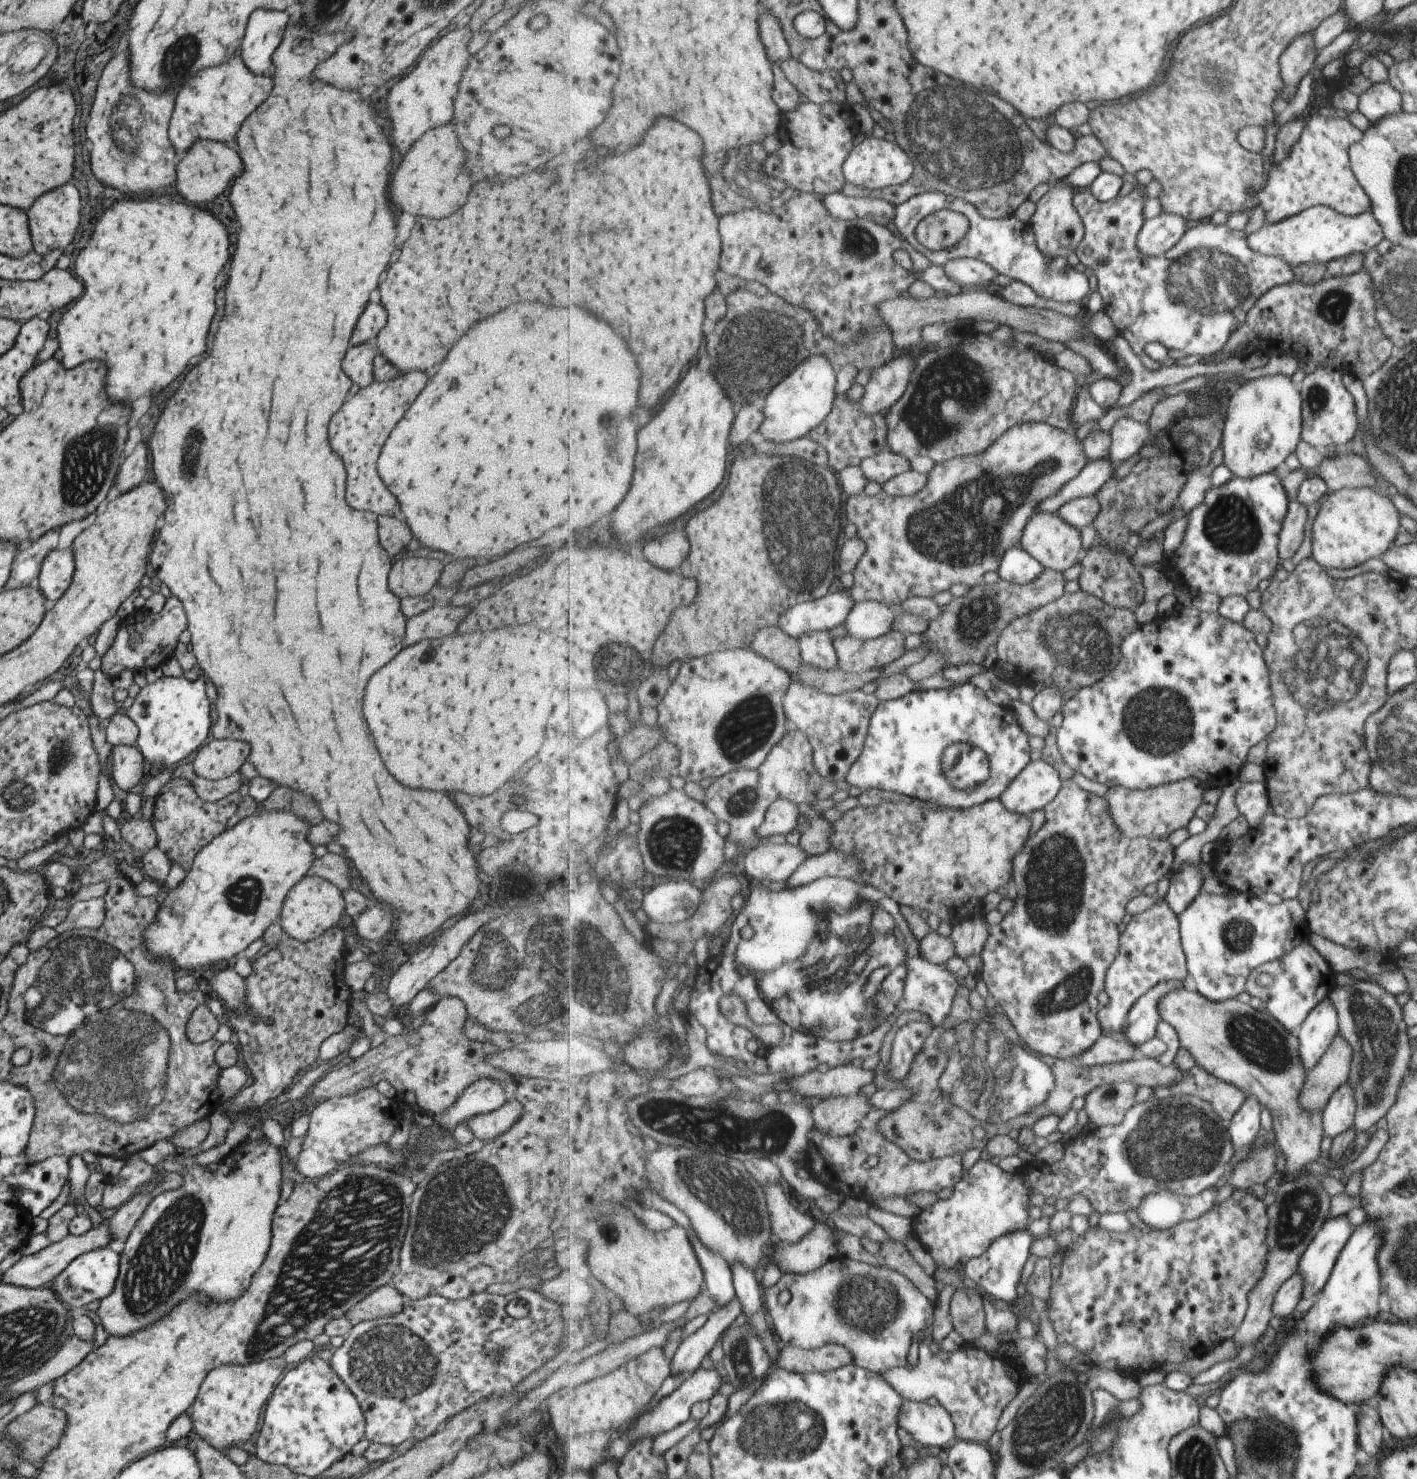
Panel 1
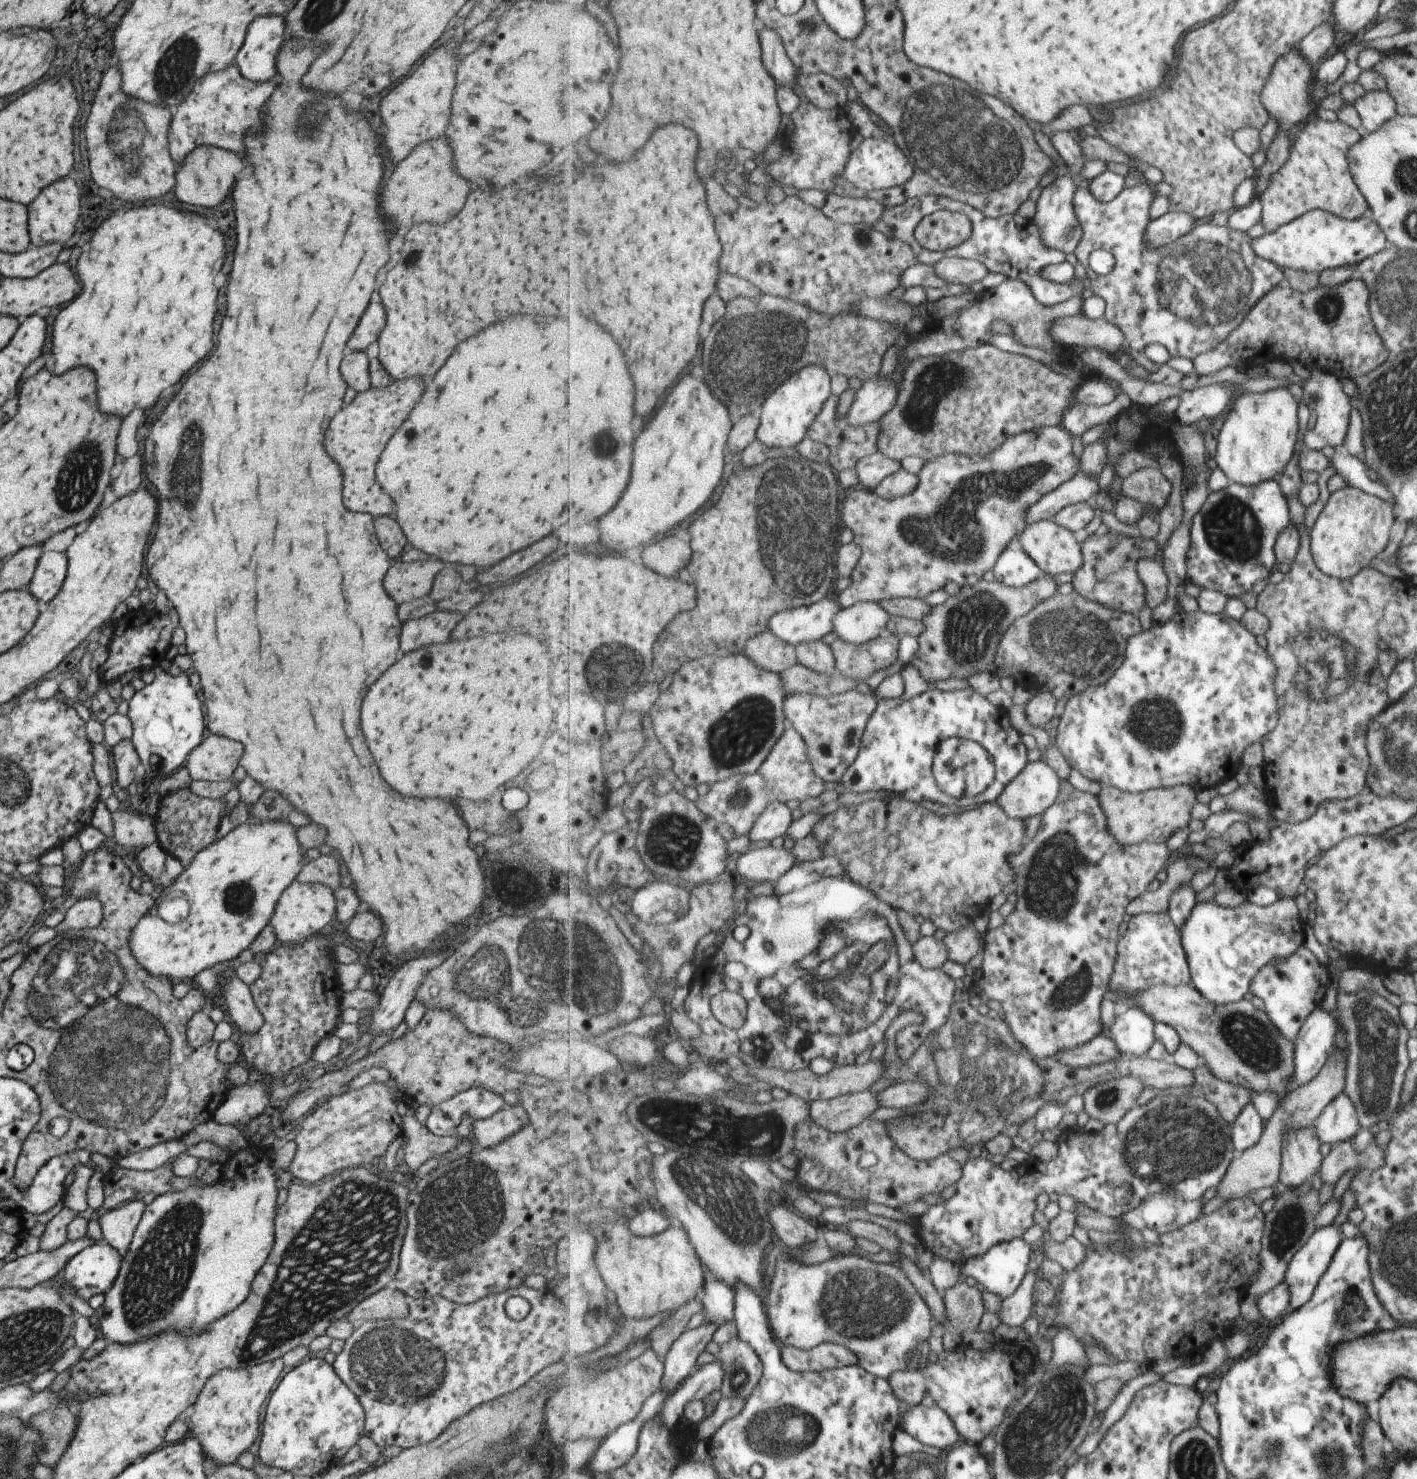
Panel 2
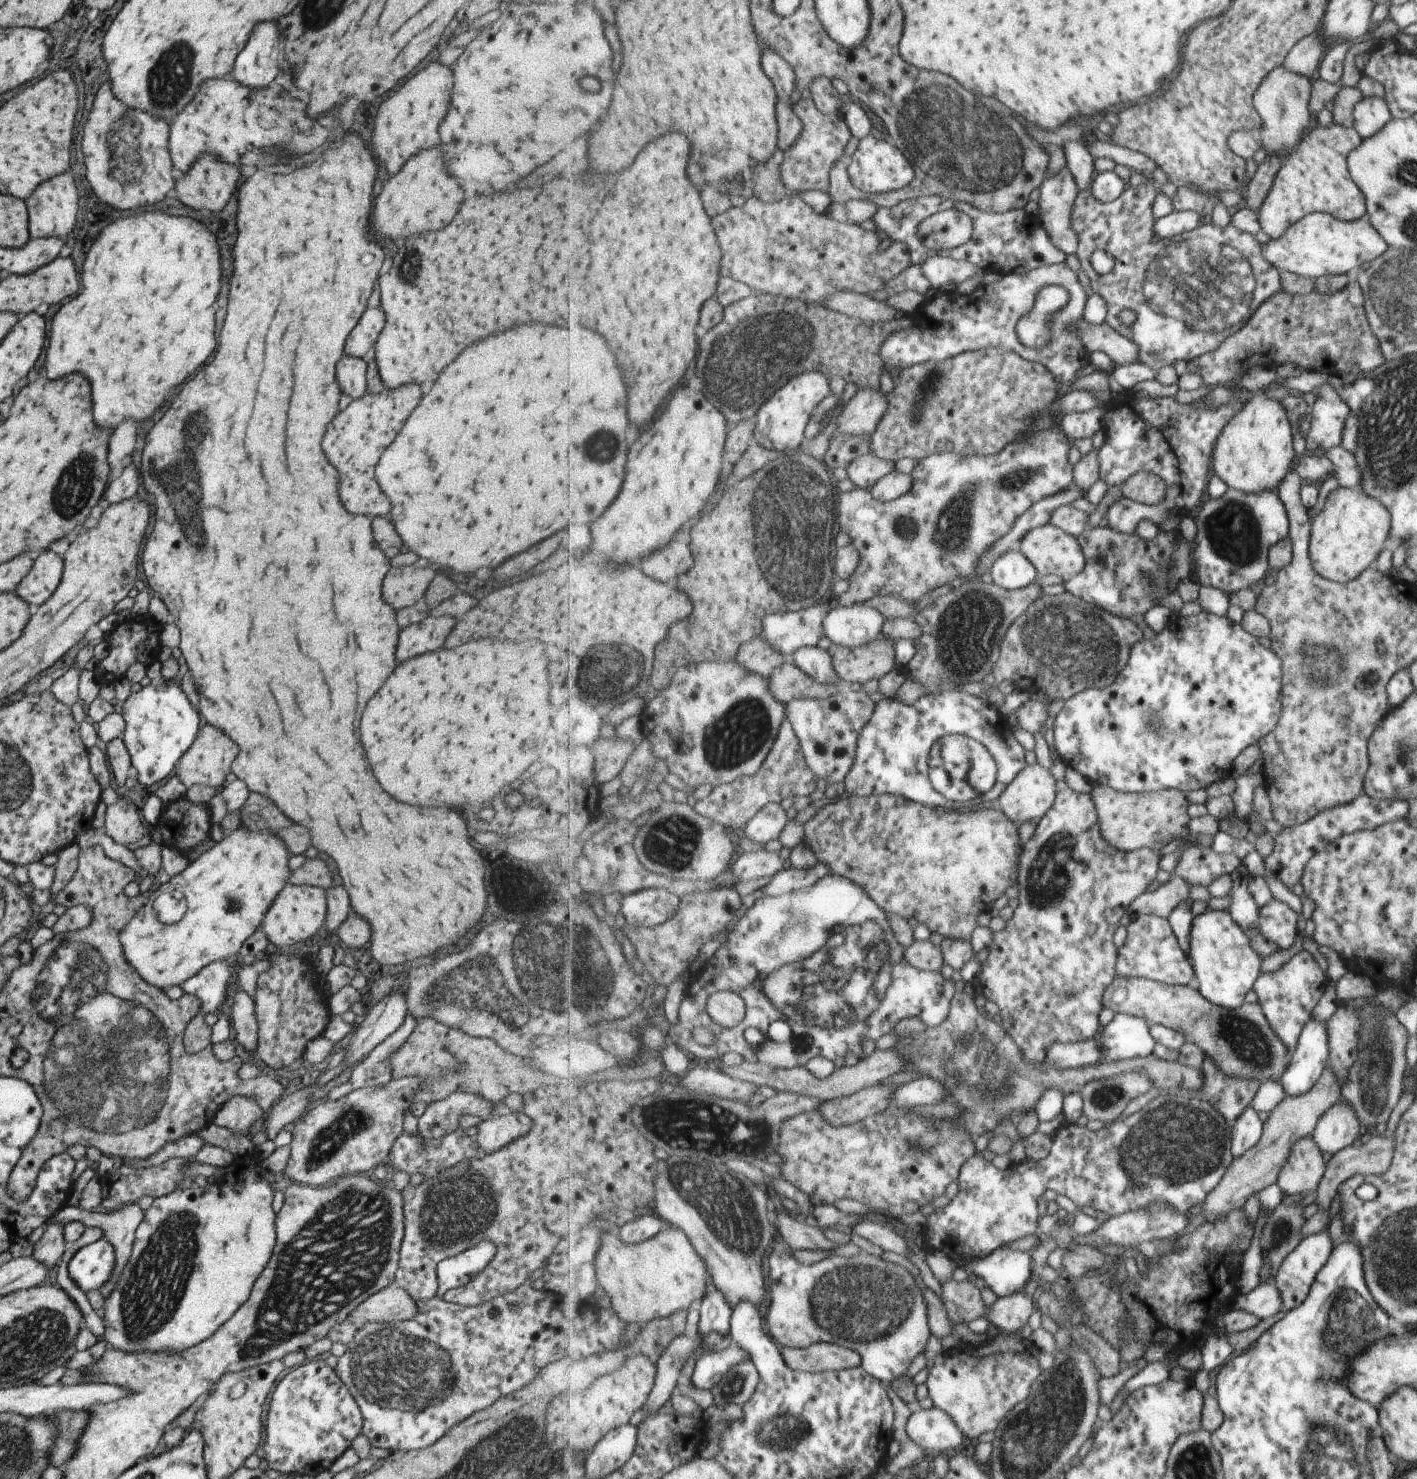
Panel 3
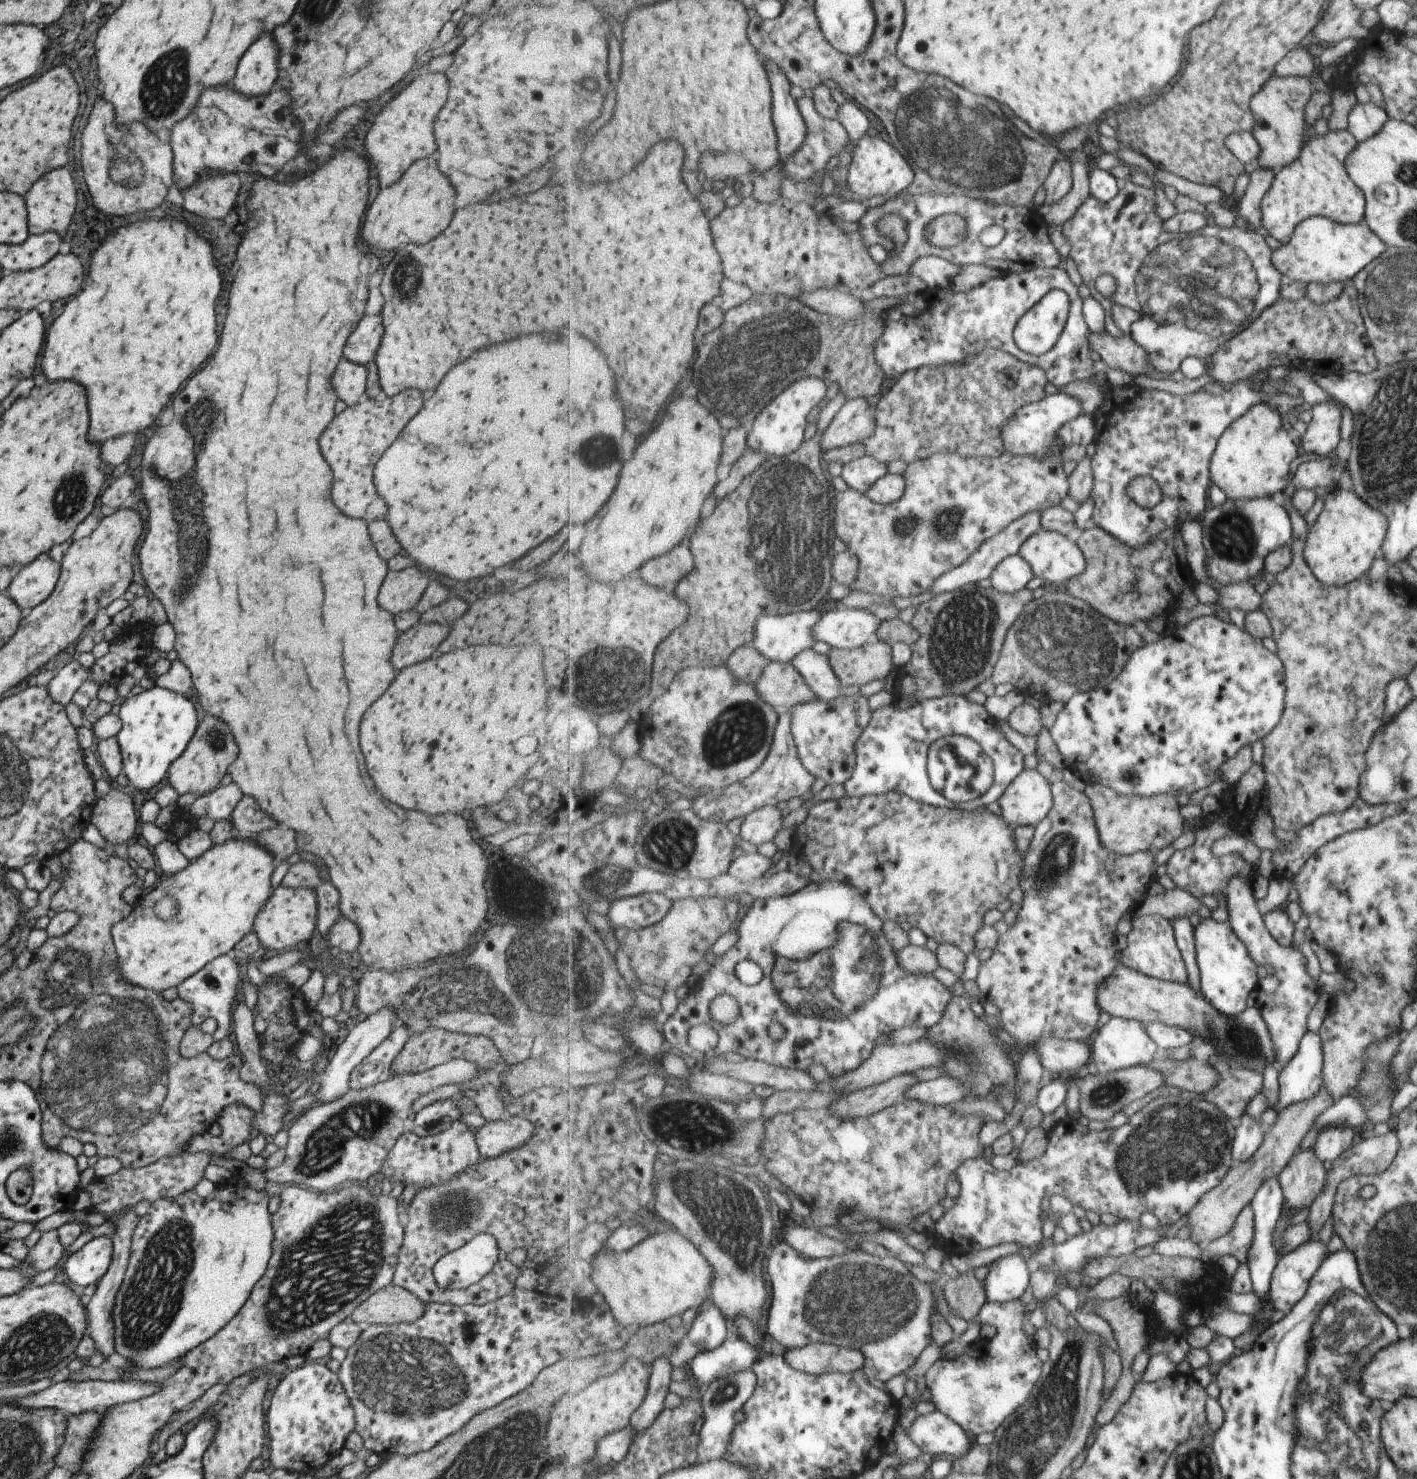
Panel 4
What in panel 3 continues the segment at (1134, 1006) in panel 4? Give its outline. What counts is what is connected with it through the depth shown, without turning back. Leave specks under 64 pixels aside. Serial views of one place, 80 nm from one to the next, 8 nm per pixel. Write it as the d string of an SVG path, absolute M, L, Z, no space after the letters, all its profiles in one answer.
M1117 976L1104 994L1104 1006L1113 1010L1115 1014L1121 1012L1146 1018L1151 1026L1162 1024L1184 1033L1187 1042L1197 1045L1206 1057L1211 1057L1215 1061L1221 1072L1234 1079L1252 1079L1259 1084L1266 1080L1277 1081L1289 1064L1289 1060L1286 1060L1286 1046L1268 1023L1257 1002L1243 1002L1237 1008L1226 1009L1207 1000L1195 984L1170 985L1161 981Z

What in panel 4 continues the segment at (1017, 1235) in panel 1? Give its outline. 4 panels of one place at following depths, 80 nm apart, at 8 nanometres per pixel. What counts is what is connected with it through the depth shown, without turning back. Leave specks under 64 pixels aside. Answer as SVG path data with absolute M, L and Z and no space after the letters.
M1021 1254L999 1258L990 1264L985 1278L985 1301L1013 1302L1029 1288L1029 1266Z

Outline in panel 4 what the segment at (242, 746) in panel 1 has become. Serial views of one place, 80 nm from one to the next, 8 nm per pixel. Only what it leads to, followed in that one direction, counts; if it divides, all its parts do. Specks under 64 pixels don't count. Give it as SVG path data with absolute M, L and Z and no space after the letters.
M199 715L199 722L191 740L184 751L175 759L167 769L168 783L176 790L178 795L185 793L204 795L220 784L219 780L225 776L227 766L235 760L237 746L227 730L227 726L211 716Z

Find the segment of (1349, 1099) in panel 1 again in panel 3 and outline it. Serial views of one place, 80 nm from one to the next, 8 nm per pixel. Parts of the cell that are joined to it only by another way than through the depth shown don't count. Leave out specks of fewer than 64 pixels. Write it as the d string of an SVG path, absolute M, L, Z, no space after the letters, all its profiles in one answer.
M1339 1099L1321 1114L1309 1136L1321 1152L1332 1155L1343 1147L1357 1143L1361 1132L1362 1125L1352 1106Z

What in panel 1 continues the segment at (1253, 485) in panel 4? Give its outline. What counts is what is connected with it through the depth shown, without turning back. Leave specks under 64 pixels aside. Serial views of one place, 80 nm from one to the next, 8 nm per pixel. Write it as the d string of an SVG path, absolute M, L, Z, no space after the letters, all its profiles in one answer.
M1275 374L1254 380L1248 380L1245 384L1230 388L1228 412L1226 415L1225 429L1223 430L1223 464L1237 478L1253 478L1275 470L1297 446L1299 442L1299 426L1303 408L1299 408L1300 392L1295 390L1289 376Z

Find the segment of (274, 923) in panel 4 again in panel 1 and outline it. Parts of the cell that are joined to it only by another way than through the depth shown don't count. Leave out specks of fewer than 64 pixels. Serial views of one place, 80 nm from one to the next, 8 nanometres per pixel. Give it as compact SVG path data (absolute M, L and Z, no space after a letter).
M317 876L304 877L293 888L289 888L288 892L285 892L277 922L283 935L305 943L336 926L339 918L344 915L343 908L345 904L343 904L341 892L333 884Z

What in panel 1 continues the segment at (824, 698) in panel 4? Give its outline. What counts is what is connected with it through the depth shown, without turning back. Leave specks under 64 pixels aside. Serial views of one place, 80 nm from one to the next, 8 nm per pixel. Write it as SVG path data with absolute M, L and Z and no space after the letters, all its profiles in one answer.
M829 630L805 634L800 640L801 656L807 665L832 671L839 665L838 655L834 646L833 636Z

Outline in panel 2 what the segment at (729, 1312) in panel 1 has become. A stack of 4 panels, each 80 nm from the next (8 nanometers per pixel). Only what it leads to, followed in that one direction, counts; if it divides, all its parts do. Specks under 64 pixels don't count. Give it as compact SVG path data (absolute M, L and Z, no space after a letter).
M704 1321L698 1328L686 1331L673 1344L669 1355L664 1360L662 1388L666 1390L666 1393L674 1393L695 1370L699 1356L707 1350L717 1330L719 1330L717 1324Z

